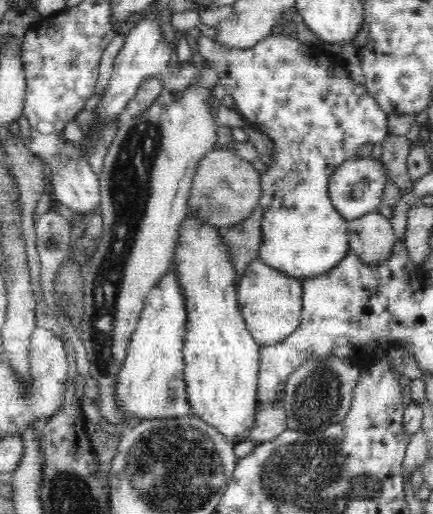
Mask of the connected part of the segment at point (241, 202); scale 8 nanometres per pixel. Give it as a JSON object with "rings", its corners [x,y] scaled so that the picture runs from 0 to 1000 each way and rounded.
{"rings":[[[499,286],[460,313],[432,389],[432,414],[497,444],[522,447],[570,426],[596,403],[605,372],[603,342],[580,317],[543,304],[531,290]]]}

